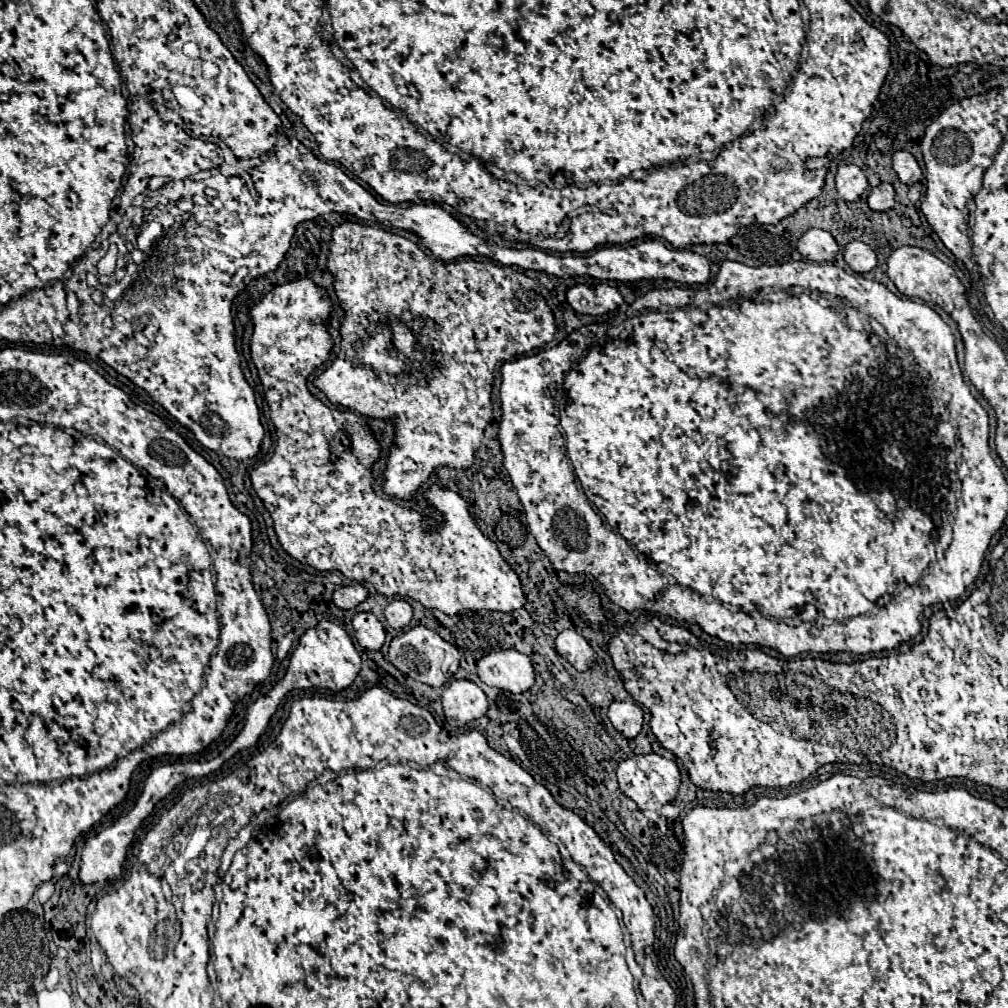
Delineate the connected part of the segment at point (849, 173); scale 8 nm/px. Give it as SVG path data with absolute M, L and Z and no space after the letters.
M840 164L836 170L836 190L842 200L856 202L868 188L864 172L856 164Z

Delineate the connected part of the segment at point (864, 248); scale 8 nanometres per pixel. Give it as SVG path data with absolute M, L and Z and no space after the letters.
M850 242L844 248L844 262L858 274L866 274L876 266L876 252L864 242Z

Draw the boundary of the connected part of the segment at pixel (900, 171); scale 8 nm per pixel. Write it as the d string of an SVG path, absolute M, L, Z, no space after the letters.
M898 150L894 152L892 156L892 164L894 164L894 170L898 174L898 178L904 182L904 184L914 184L922 178L922 170L916 162L916 158L908 152L908 150Z

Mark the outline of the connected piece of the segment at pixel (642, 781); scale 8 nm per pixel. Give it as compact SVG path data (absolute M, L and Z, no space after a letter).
M640 754L640 756L632 756L628 760L624 760L618 770L618 782L620 782L620 790L632 798L638 808L642 812L658 812L664 804L668 804L680 786L680 768L674 760L662 758L658 754Z

